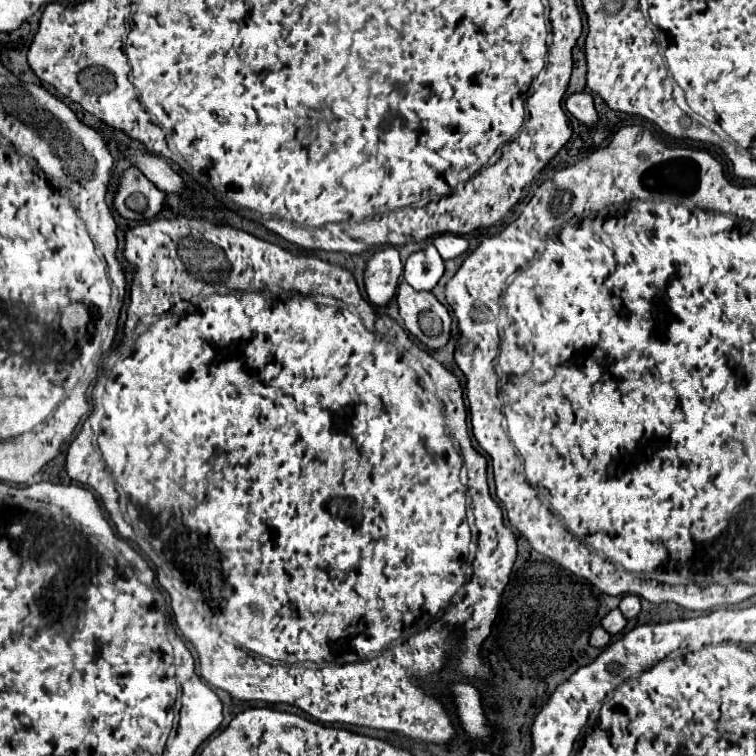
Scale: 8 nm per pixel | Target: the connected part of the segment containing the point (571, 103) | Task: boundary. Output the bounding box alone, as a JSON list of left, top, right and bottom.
[565,92,599,130]

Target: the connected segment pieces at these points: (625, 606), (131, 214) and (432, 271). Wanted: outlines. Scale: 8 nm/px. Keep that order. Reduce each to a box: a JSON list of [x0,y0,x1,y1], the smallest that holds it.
[[619,596,641,618],[113,168,165,222],[403,244,445,290]]

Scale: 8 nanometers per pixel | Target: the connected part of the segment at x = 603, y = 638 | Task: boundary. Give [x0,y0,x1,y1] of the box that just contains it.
[591,626,611,648]

